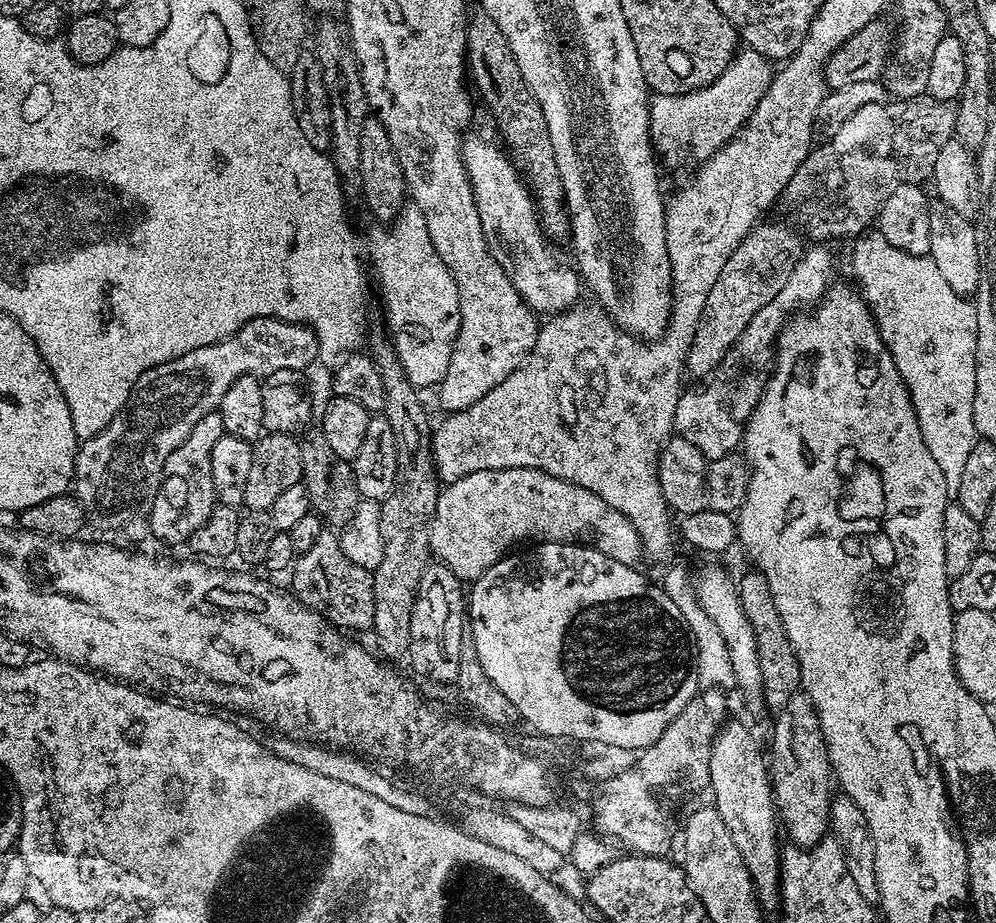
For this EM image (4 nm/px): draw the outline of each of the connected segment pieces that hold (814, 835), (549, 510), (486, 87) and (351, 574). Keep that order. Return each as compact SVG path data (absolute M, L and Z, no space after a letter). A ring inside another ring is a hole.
M802 690L786 702L776 713L772 724L772 756L770 752L770 779L772 781L772 798L776 802L779 823L788 831L793 845L811 846L829 835L828 807L832 805L834 795L834 777L832 761L828 758L828 744L824 741L822 726L818 722L816 707Z
M503 468L502 470L482 470L470 474L466 478L459 480L457 484L447 485L440 493L440 504L436 508L436 515L432 517L432 529L430 530L431 555L435 557L441 564L453 569L456 576L462 582L471 582L480 577L484 571L490 566L494 566L499 560L509 555L523 540L527 542L551 542L553 544L583 544L585 548L593 548L602 554L606 554L606 558L614 558L614 562L622 562L633 566L639 565L642 560L642 549L640 547L640 539L638 538L638 530L634 530L634 526L624 517L618 510L614 510L610 506L606 506L606 502L602 502L602 498L591 495L582 486L566 482L562 478L554 478L550 474L546 474L537 468Z
M479 10L473 11L468 17L466 68L470 73L471 83L474 88L476 83L489 114L496 119L496 128L504 139L503 147L528 186L545 236L552 242L567 241L570 236L568 206L564 202L564 187L558 174L558 162L554 162L554 142L550 142L546 114L542 114L538 98L534 98L530 86L526 86L526 78L522 78L522 70L518 70L518 62L510 50L510 42L506 42L506 34L502 34L498 22L494 22L490 14Z
M325 530L318 534L318 542L310 550L299 553L291 569L292 588L297 600L302 601L310 610L324 616L330 623L341 630L348 628L373 627L374 622L374 582L373 573L367 568L350 562L342 554L339 535L335 531Z

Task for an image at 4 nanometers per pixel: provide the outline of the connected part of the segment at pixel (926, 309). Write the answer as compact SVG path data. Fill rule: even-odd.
M868 230L855 241L852 248L852 272L856 275L855 283L858 285L858 291L864 300L868 303L868 308L876 320L876 325L880 331L880 337L884 339L884 344L888 348L888 353L894 358L898 366L898 372L908 387L908 393L912 399L912 405L918 418L918 426L922 430L922 442L926 442L926 450L930 450L930 458L938 462L939 468L948 483L949 493L954 494L958 490L958 482L962 482L962 470L966 466L966 458L970 455L970 450L974 450L977 442L976 427L974 426L974 386L976 385L976 343L978 342L978 318L976 317L976 306L971 299L957 294L946 278L942 278L938 266L932 261L931 256L915 256L906 254L906 250L898 250L898 246L890 246L886 238L882 238L879 230Z

